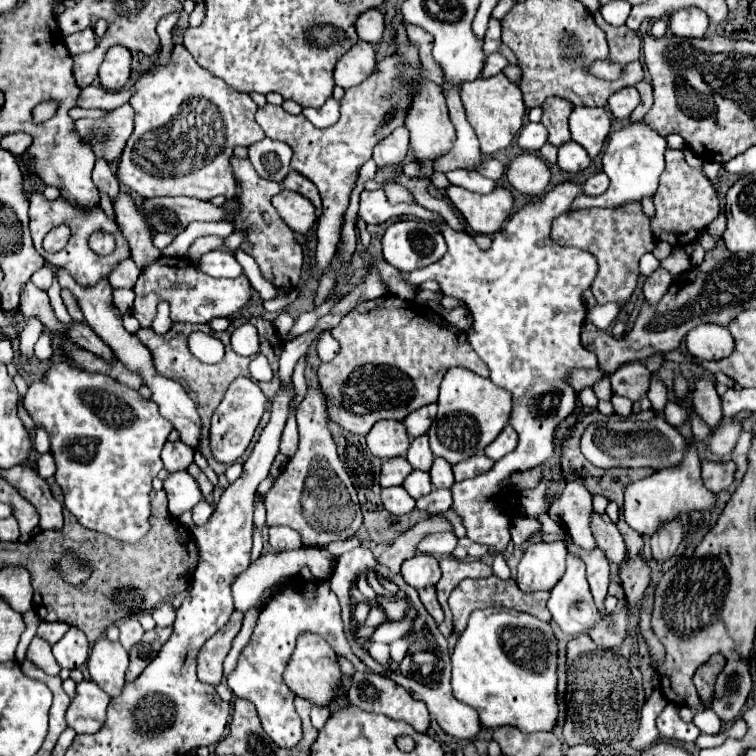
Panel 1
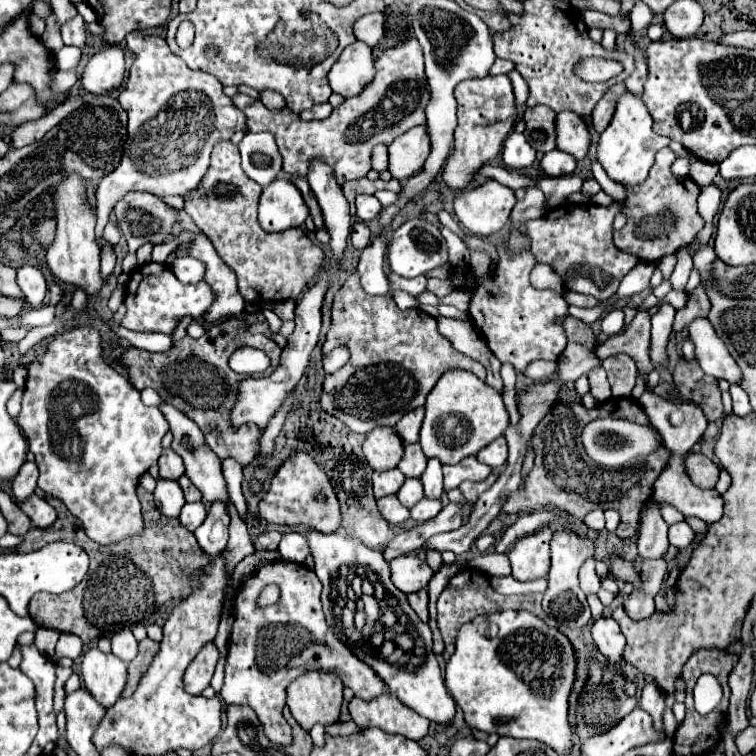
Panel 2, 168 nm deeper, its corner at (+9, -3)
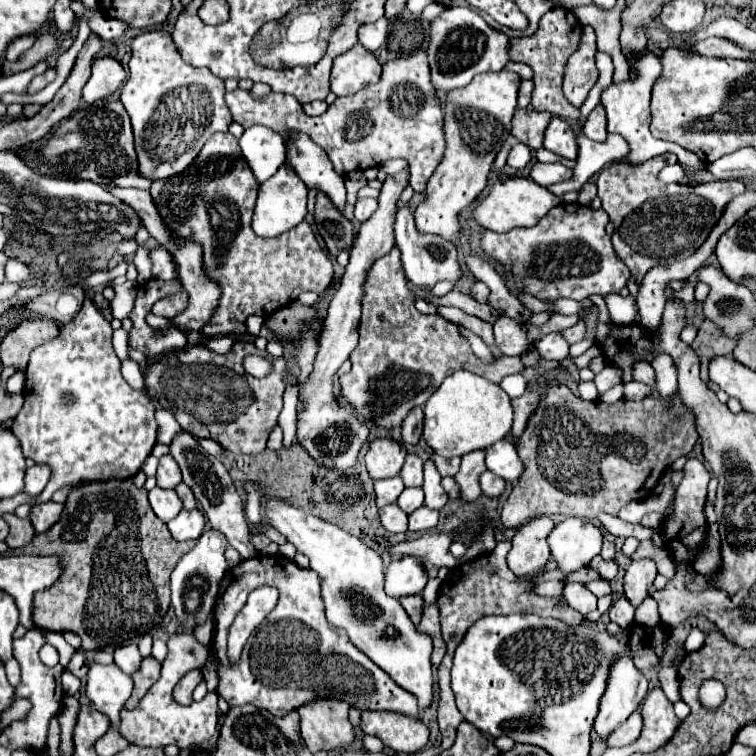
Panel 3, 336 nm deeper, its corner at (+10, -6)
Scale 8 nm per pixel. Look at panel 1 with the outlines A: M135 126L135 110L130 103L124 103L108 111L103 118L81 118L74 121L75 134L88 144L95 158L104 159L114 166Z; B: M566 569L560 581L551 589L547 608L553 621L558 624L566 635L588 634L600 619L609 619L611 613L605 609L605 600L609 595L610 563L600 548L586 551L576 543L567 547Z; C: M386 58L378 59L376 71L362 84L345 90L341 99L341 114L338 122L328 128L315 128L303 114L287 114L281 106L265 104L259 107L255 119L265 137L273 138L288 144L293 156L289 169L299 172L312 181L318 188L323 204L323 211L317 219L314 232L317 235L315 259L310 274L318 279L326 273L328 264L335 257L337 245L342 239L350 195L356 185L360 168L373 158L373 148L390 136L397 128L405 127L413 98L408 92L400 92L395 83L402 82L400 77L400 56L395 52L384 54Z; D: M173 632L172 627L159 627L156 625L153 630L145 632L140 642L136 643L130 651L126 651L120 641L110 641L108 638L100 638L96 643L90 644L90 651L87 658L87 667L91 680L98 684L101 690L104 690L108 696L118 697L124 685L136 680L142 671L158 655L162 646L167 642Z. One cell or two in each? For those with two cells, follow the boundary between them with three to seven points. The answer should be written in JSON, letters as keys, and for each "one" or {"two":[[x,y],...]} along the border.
{"A":"one","B":{"two":[[568,552],[576,554],[583,562],[589,590],[600,618]]},"C":"one","D":{"two":[[129,651],[128,666],[124,677],[127,682]]}}

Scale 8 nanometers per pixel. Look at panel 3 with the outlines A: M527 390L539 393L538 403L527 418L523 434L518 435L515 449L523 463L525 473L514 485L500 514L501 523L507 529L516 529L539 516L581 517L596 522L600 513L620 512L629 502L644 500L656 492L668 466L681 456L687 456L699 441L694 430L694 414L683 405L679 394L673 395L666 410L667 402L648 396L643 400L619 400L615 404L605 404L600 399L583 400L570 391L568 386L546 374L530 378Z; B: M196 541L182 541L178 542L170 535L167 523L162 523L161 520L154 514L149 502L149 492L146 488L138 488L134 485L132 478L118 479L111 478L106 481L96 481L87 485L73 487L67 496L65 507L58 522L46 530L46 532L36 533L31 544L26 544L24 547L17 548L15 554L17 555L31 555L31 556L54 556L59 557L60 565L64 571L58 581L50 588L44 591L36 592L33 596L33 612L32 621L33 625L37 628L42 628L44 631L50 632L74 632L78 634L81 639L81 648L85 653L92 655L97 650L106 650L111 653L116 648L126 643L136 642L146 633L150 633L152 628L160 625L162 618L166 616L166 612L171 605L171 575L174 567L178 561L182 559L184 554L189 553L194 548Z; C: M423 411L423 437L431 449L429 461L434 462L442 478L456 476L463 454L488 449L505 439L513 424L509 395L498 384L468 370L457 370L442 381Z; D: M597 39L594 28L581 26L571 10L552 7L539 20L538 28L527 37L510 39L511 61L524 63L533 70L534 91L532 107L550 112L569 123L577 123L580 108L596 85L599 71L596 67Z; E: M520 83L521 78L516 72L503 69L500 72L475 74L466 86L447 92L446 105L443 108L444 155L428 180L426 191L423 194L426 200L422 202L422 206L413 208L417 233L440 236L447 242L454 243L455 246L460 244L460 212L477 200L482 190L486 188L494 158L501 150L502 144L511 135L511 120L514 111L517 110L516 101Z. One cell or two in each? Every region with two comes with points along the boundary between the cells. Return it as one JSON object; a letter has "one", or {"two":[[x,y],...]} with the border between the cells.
{"A":"one","B":"one","C":{"two":[[431,450],[433,449],[445,457],[460,457]]},"D":{"two":[[583,26],[577,48],[565,63],[561,83],[563,96],[579,109]]},"E":"one"}

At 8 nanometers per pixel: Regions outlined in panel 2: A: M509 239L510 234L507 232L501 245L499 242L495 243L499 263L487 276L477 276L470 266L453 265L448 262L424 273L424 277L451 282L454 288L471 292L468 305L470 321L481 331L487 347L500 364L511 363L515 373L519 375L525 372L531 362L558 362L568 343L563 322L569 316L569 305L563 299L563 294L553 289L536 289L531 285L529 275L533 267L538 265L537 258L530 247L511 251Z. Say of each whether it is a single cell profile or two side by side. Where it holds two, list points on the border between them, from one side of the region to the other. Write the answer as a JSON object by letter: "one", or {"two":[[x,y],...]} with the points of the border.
{"A":"one"}

